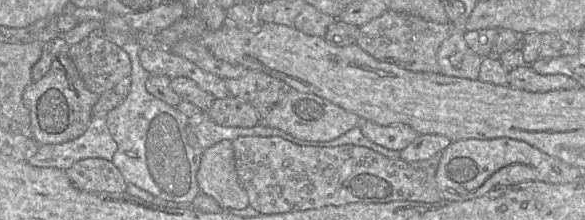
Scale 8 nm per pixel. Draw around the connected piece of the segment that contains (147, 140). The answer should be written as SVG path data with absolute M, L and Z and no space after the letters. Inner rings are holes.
M106 17L102 22L99 34L123 49L131 62L131 86L127 98L106 115L107 128L113 140L117 143L117 150L112 162L127 184L132 184L157 198L178 203L192 203L201 192L196 174L204 151L220 141L228 140L232 142L241 136L278 136L301 146L357 145L372 149L390 159L400 158L400 151L387 149L366 138L362 134L360 126L354 127L334 140L316 142L300 140L261 122L250 128L221 127L215 124L207 113L201 112L196 116L187 117L180 113L177 108L167 105L146 91L145 84L150 74L140 63L142 47L123 17Z

